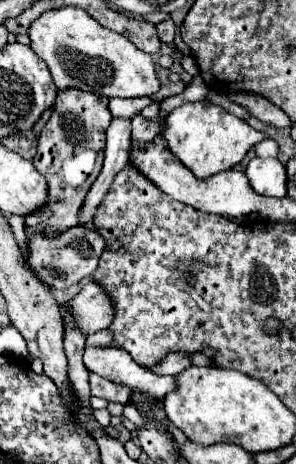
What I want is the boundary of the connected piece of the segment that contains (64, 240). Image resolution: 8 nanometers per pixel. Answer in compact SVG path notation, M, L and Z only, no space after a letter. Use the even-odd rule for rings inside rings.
M73 226L53 236L43 236L43 232L29 236L27 240L27 268L51 290L65 290L83 278L91 276L99 264L99 258L105 250L105 240L89 226Z

